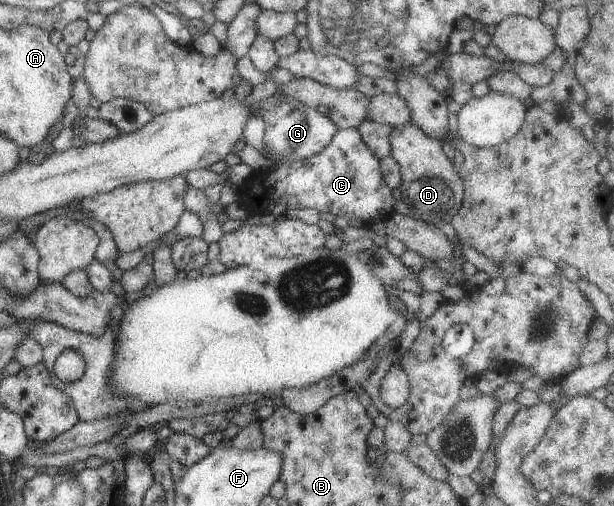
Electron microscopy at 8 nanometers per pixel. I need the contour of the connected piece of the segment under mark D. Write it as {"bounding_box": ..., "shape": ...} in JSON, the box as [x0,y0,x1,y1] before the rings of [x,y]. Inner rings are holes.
{"bounding_box":[390,123,463,226],"shape":[[[414,123],[394,127],[390,133],[391,155],[400,165],[403,201],[411,209],[410,216],[439,226],[441,221],[451,222],[460,210],[463,199],[463,180],[442,149],[443,143],[429,137]]]}

